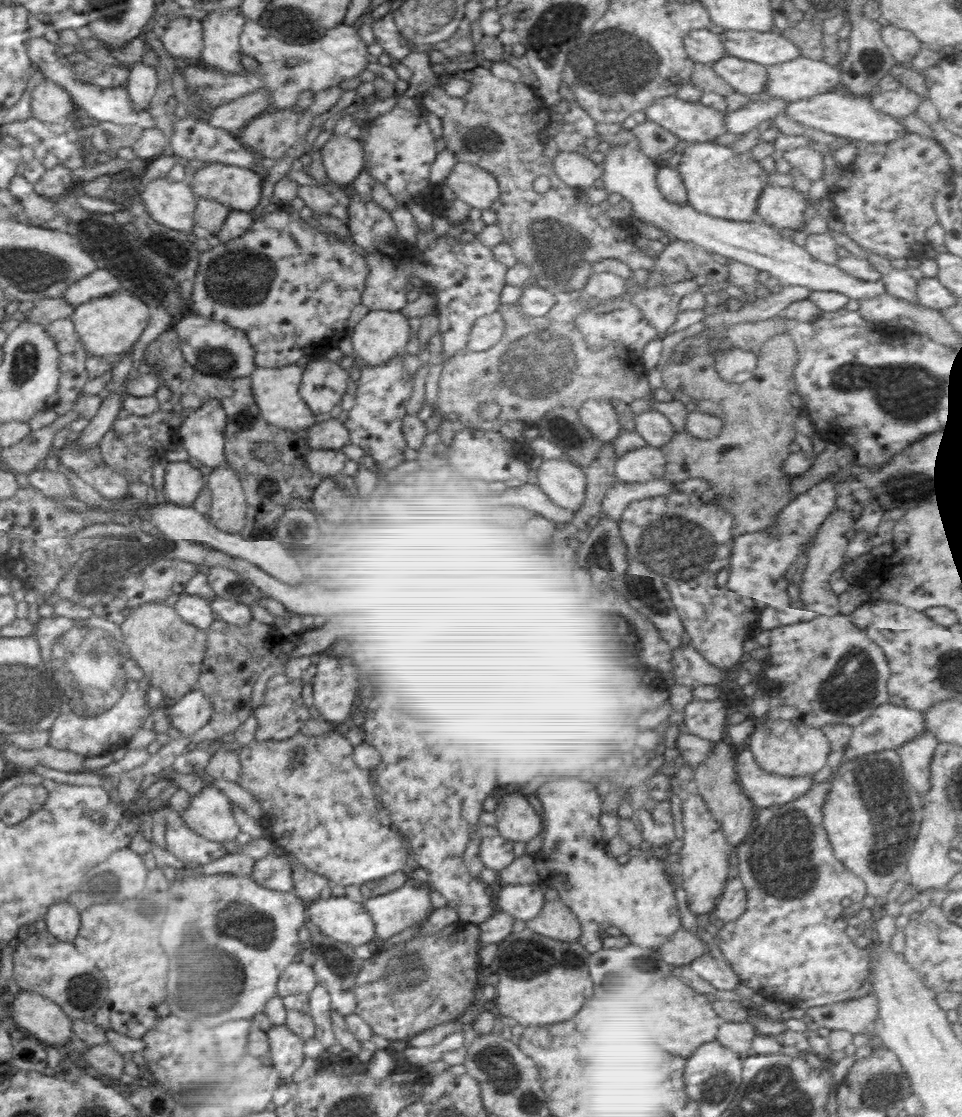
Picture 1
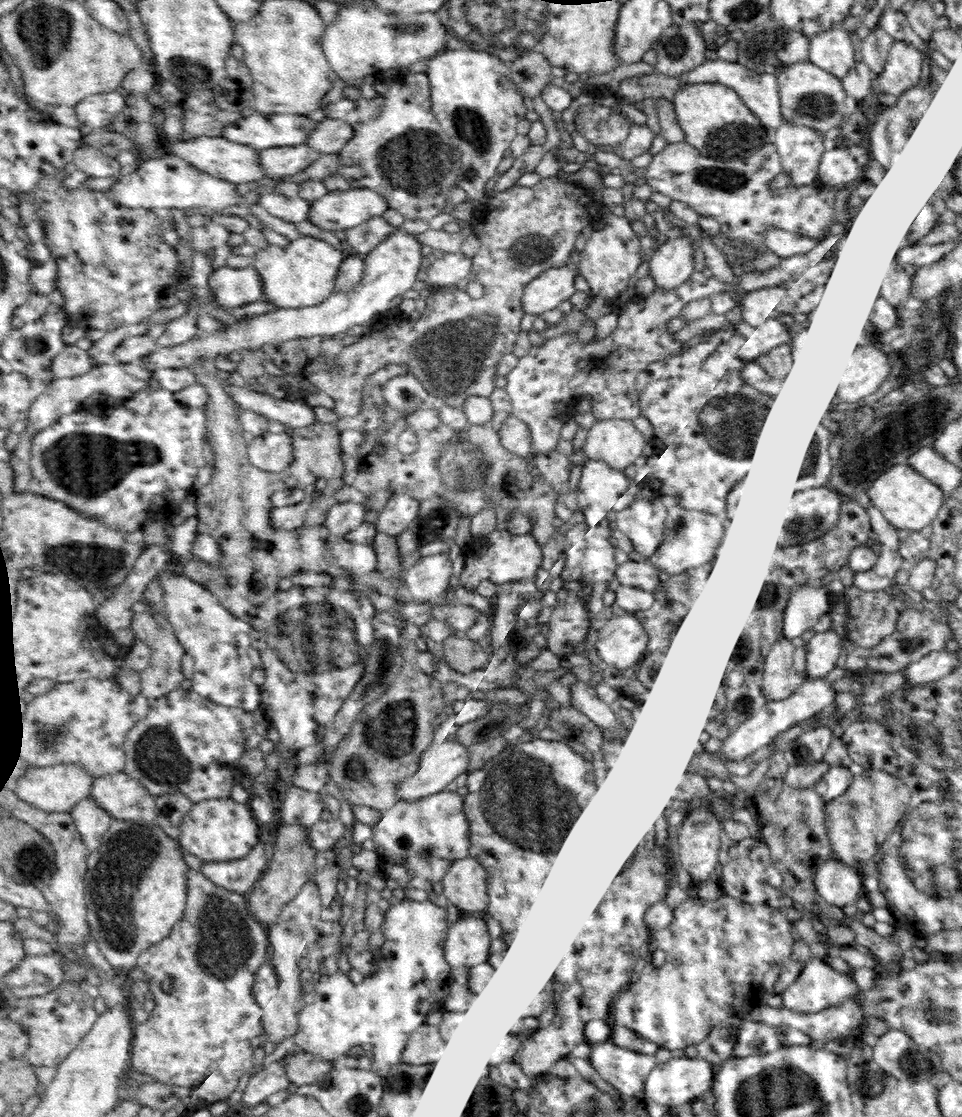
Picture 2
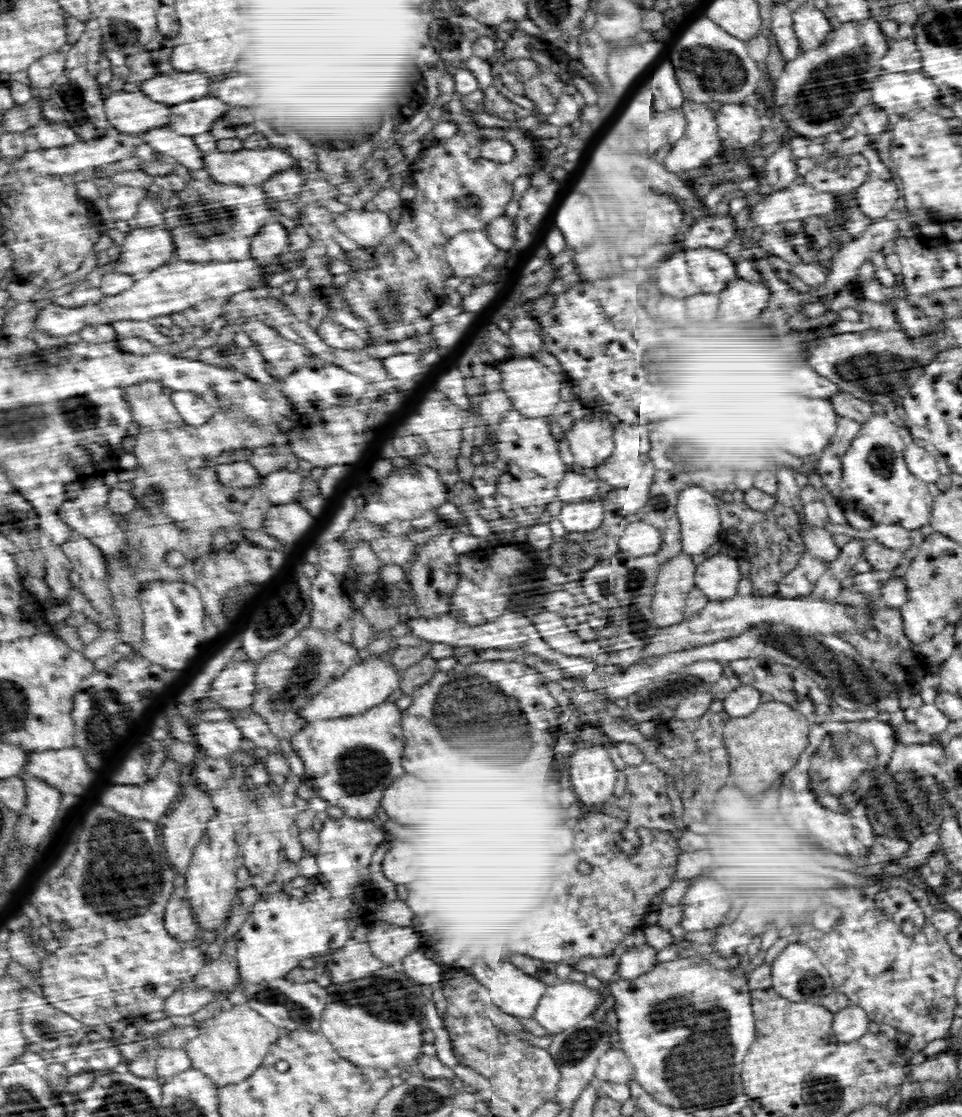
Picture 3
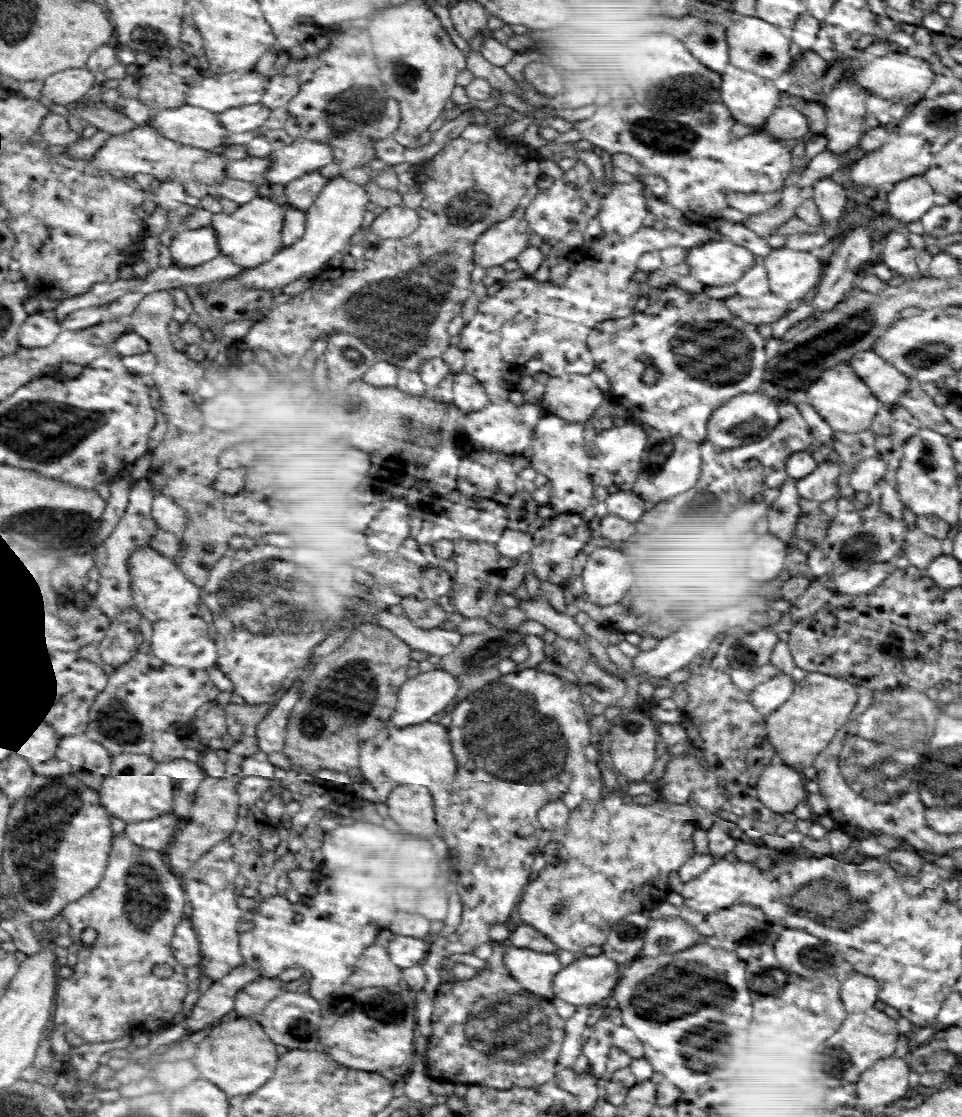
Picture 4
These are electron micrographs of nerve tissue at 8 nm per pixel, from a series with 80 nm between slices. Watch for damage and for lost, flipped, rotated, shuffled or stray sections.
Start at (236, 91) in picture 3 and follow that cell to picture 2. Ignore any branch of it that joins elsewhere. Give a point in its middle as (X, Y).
(329, 135)

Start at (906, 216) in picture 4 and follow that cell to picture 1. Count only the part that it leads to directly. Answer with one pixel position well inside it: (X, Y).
(50, 103)

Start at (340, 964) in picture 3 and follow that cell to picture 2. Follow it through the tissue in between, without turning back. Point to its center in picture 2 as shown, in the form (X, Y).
(424, 1046)

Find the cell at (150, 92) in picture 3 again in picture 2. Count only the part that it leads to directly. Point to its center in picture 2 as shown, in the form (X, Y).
(262, 131)

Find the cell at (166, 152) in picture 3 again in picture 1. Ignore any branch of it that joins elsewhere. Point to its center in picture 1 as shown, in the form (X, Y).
(744, 121)

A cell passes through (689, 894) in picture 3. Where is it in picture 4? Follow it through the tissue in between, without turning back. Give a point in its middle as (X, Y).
(892, 924)

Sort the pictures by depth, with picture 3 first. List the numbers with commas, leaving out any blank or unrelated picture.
3, 1, 2, 4

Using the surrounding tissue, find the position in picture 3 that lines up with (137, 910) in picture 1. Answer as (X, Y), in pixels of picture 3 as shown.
(780, 1007)

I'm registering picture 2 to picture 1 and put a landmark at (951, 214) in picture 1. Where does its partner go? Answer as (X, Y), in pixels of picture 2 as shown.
(42, 279)

